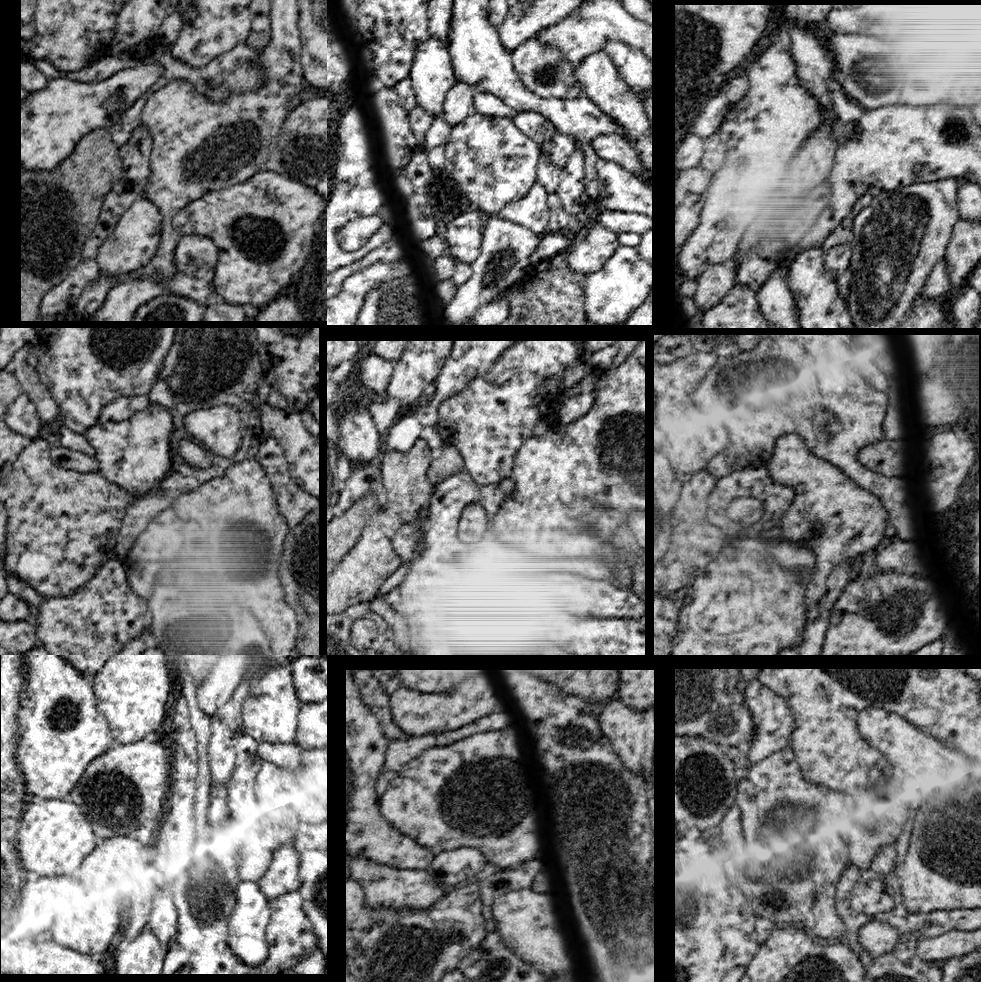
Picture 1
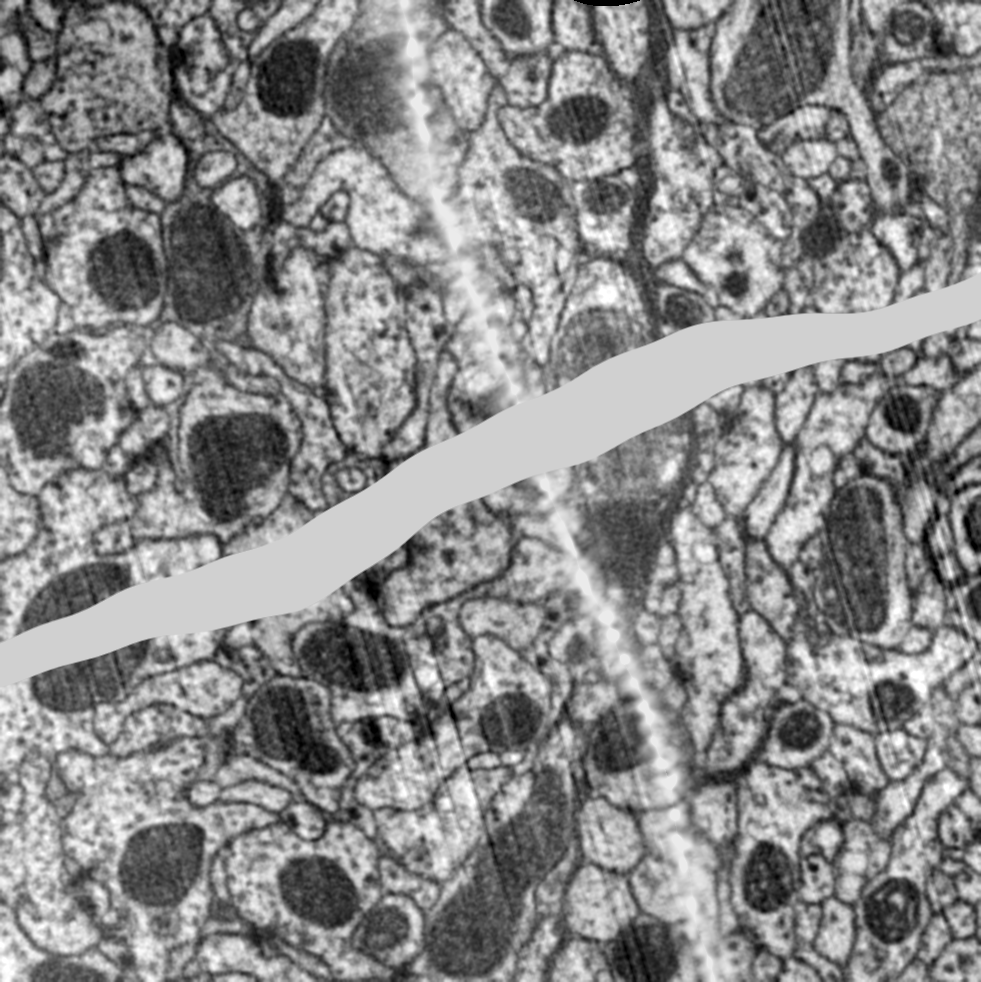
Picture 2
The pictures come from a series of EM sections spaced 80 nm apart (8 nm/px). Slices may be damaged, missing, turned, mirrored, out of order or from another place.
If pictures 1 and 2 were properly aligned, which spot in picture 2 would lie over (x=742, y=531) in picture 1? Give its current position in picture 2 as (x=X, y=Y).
(x=358, y=460)

